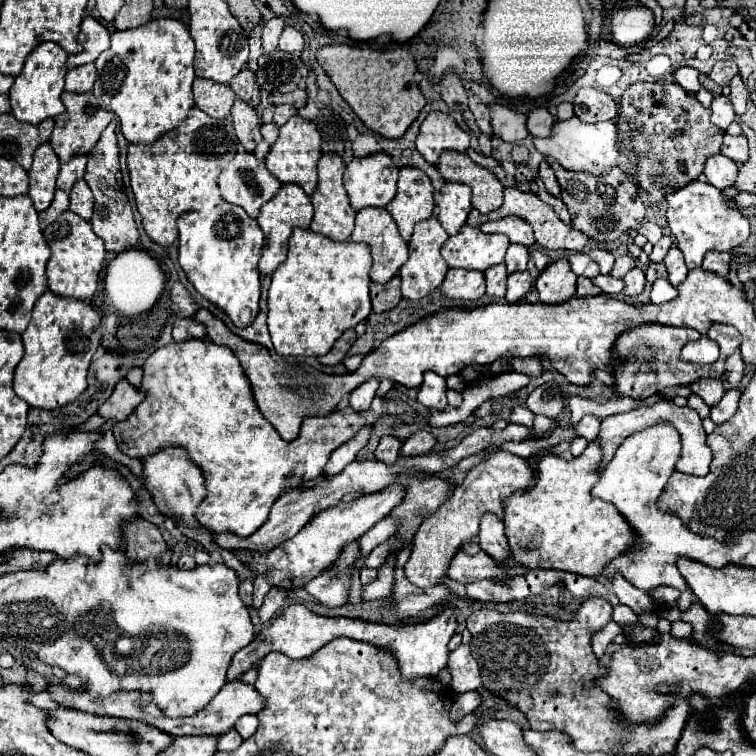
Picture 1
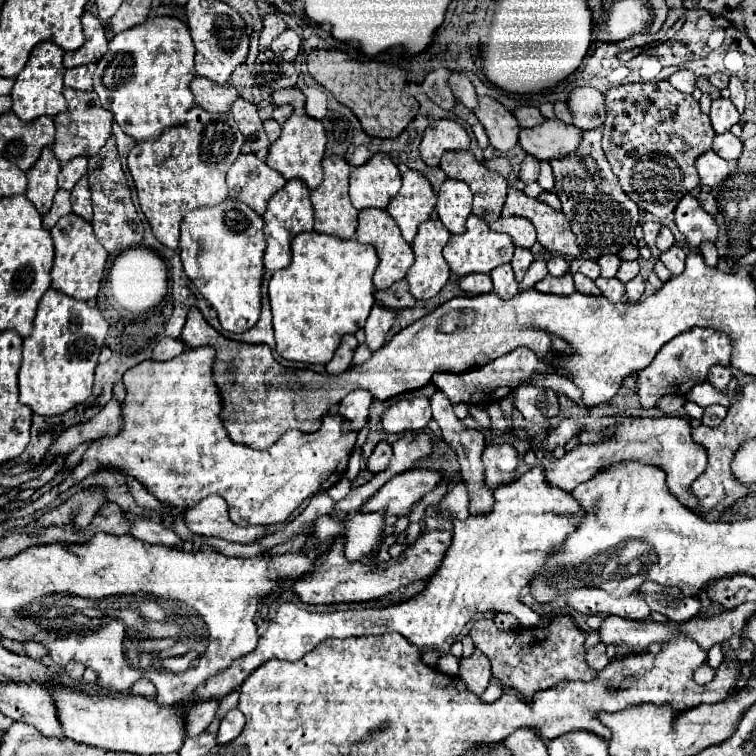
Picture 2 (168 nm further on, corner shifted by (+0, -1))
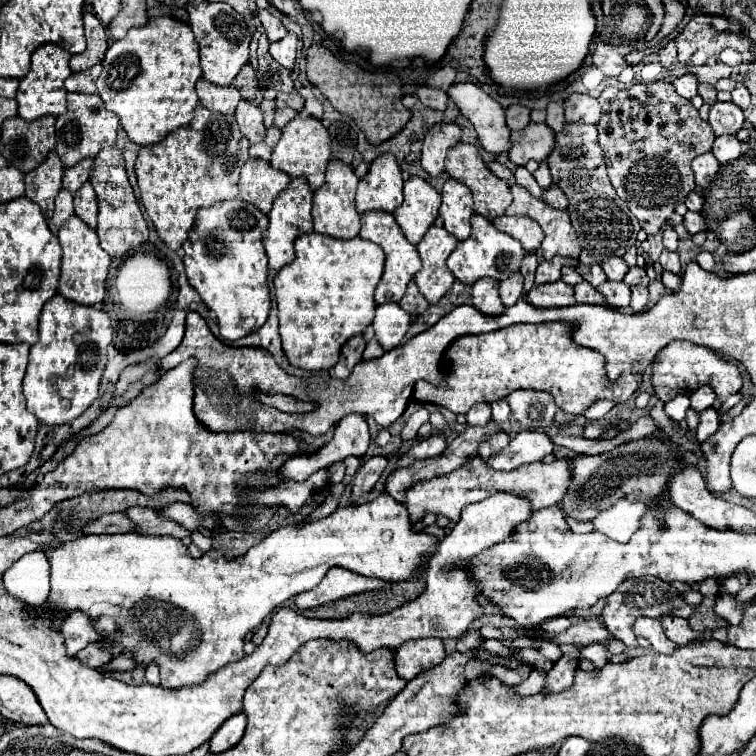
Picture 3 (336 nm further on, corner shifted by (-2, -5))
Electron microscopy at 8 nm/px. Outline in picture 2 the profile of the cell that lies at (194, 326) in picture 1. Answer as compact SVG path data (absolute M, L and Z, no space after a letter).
M164 337L164 339L160 339L156 343L150 359L154 359L154 361L170 361L170 359L178 357L184 349L186 347L184 347L184 343L180 339L168 339L168 337Z

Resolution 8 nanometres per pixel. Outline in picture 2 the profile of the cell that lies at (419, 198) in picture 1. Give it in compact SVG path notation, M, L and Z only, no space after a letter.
M408 169L402 175L400 193L390 201L386 211L398 223L402 237L408 243L412 243L418 225L430 219L434 205L436 205L436 193L430 181L422 173Z

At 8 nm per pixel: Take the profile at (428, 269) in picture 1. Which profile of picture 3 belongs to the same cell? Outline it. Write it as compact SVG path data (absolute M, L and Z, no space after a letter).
M432 225L416 245L422 259L422 271L418 271L414 281L428 303L438 303L454 283L454 275L446 267L446 259L454 251L456 243L458 239L444 227Z

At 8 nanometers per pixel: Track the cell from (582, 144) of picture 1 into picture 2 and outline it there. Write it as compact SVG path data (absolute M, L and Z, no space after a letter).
M548 119L532 129L520 129L518 145L536 159L560 159L576 151L580 143L580 129Z

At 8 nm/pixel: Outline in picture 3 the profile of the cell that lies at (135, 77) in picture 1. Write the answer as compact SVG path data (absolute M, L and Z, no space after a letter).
M156 17L156 19L150 19L144 27L130 29L124 39L114 41L108 47L96 87L106 109L118 115L130 141L136 145L154 145L162 141L170 131L182 125L188 125L192 121L194 109L198 105L194 85L200 79L200 75L202 71L198 65L198 43L190 27L172 17Z

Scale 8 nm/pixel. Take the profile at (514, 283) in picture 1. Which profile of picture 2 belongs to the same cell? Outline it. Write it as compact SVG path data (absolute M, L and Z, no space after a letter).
M538 259L532 263L532 267L526 271L522 283L520 283L520 289L528 289L528 287L534 287L540 279L544 279L548 275L548 269L546 269L546 261L544 259Z

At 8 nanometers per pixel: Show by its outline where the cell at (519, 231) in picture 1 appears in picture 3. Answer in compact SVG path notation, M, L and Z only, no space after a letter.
M502 215L502 217L496 217L492 223L494 223L494 227L498 231L504 231L504 233L512 235L514 239L518 239L528 253L536 251L540 247L542 239L544 239L542 227L530 217L508 217L508 215Z

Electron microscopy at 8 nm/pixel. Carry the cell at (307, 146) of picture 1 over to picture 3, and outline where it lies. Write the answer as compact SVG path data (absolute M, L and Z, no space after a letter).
M294 117L282 129L282 137L272 151L270 165L284 171L290 177L306 177L308 185L318 191L324 185L324 169L330 161L330 135L322 121L314 117Z

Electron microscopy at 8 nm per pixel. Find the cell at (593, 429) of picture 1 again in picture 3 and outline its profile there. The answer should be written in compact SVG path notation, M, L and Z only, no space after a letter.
M522 431L512 437L510 445L494 455L494 459L488 461L490 467L510 471L514 467L522 467L526 463L542 461L548 453L554 451L554 443L546 433L538 431Z

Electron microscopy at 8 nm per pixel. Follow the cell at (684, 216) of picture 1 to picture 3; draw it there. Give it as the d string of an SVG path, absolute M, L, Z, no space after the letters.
M688 211L688 213L684 215L684 227L686 227L686 229L688 229L688 233L692 233L692 235L708 229L708 227L706 227L704 217L702 217L700 213L694 213L694 211Z

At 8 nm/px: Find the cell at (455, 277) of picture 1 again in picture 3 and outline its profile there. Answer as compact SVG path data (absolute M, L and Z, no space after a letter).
M480 279L472 285L472 303L478 311L486 315L500 315L504 305L498 295L498 281L494 279Z

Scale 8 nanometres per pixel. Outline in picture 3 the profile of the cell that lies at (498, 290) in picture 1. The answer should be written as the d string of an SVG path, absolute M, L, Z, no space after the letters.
M514 273L514 275L510 275L510 279L500 283L500 299L506 307L514 305L522 297L522 283L524 283L524 279L520 273Z

